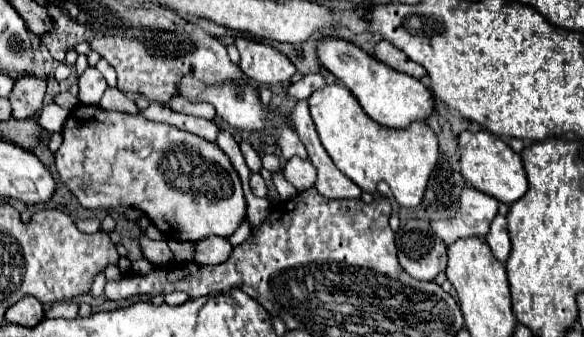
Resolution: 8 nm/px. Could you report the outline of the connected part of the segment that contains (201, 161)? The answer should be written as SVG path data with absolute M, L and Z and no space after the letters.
M77 105L63 125L63 145L55 153L61 181L85 209L133 207L143 211L151 223L175 241L199 241L209 235L229 237L245 219L245 197L241 179L229 157L199 135L181 131L173 125L155 123L141 115L105 111L97 105Z

